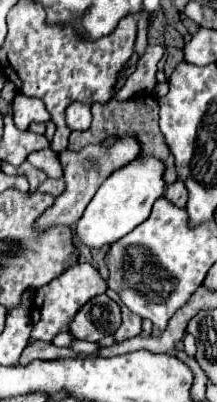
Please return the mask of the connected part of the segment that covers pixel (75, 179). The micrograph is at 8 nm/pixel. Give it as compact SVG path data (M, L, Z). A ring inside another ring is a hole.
M126 136L126 138L118 138L112 146L104 146L104 144L90 144L84 146L80 152L70 152L64 150L60 154L60 164L64 170L64 180L66 180L66 192L60 194L54 202L52 208L48 208L48 212L44 212L38 220L38 226L50 226L50 224L64 224L64 226L72 226L74 222L80 220L82 212L86 210L88 202L92 200L92 196L96 194L98 186L120 166L126 166L132 158L136 158L140 154L140 142L134 136Z

